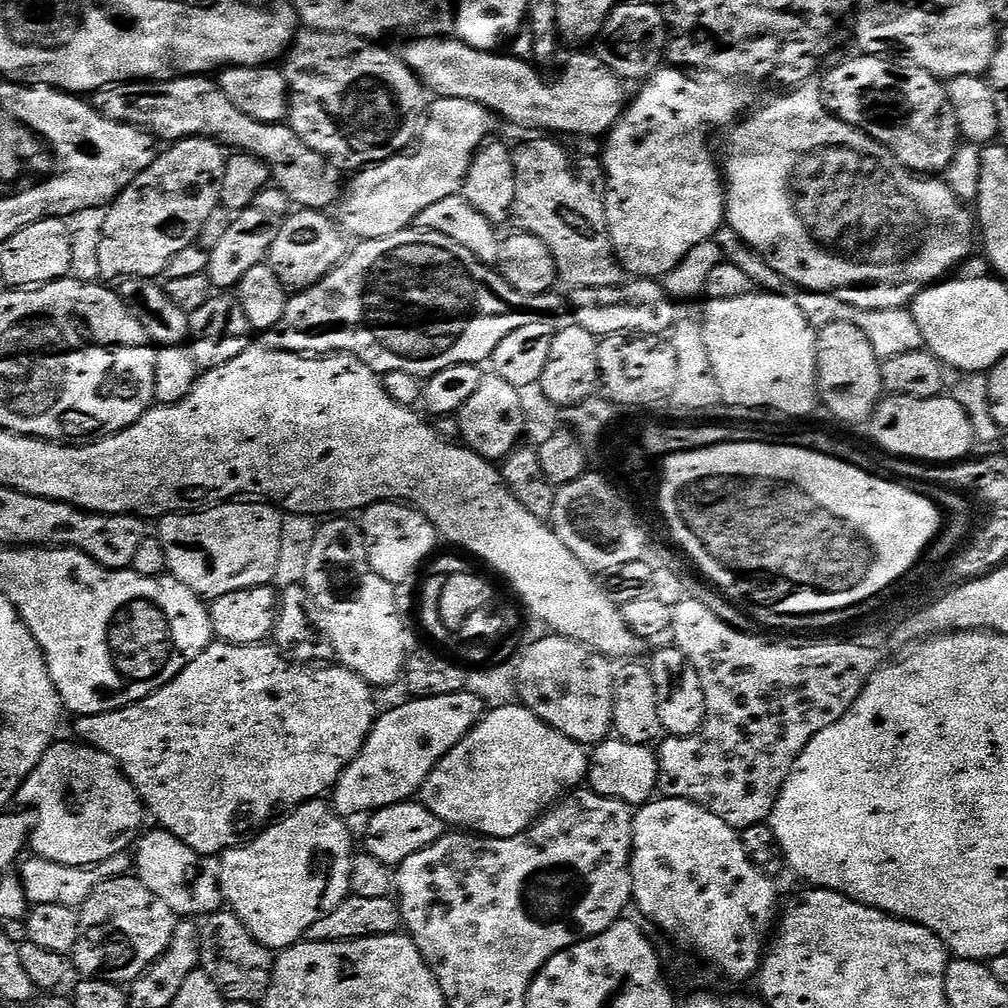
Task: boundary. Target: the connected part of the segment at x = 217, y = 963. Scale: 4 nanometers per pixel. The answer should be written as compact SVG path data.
M231 910L213 912L203 921L200 928L200 963L199 967L218 986L218 990L228 1002L250 1002L253 1006L259 1005L268 995L268 988L272 985L272 969L274 967L274 952L265 944L259 944L246 930L246 926Z

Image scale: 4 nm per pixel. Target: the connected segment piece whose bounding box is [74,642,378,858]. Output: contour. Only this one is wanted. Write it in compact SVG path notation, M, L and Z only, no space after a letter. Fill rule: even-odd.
M213 642L209 644L206 650L202 650L202 654L198 654L198 658L194 658L194 662L190 662L182 670L182 674L178 674L166 686L162 686L158 691L151 692L145 700L140 700L137 704L131 704L125 708L119 708L113 712L106 714L94 714L93 716L76 716L76 736L77 741L83 742L89 748L96 748L99 752L110 754L110 758L114 758L114 762L124 772L125 776L131 784L136 787L136 792L142 797L142 803L149 813L156 815L156 820L161 829L165 832L172 832L182 842L186 842L186 846L190 846L193 850L202 856L209 858L219 857L221 854L228 852L231 848L241 848L243 844L247 844L249 840L256 839L258 833L265 826L271 825L277 819L278 813L287 814L293 812L296 808L308 803L309 800L319 800L329 790L335 788L336 783L340 781L341 774L346 770L346 766L350 766L350 762L354 762L354 758L362 750L362 746L366 742L366 738L372 733L372 726L378 719L378 711L376 712L376 704L372 701L374 695L373 689L362 679L361 676L355 676L349 668L343 666L335 666L336 668L320 668L324 666L301 666L293 664L284 659L275 647L269 646L267 643L262 644L225 644L223 642Z

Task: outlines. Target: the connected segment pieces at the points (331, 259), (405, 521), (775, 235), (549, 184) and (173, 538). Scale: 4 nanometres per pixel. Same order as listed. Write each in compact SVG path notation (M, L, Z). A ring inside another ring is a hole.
M296 210L277 227L274 246L270 246L268 251L267 263L283 282L285 289L293 293L303 292L305 288L322 282L322 278L326 278L326 274L335 270L344 259L346 236L333 217L332 220L320 210Z
M404 502L371 504L363 509L358 523L364 534L370 566L394 586L406 583L419 570L420 563L435 550L438 541L437 530L428 517Z
M815 83L793 87L785 96L764 104L760 109L749 111L739 122L732 125L727 133L728 141L722 152L722 176L726 181L726 220L736 233L745 237L752 249L764 257L768 265L789 285L807 288L809 292L840 292L841 305L861 310L894 310L908 308L918 293L945 279L955 264L960 264L972 252L974 216L968 212L959 196L940 178L921 178L897 162L891 150L880 144L867 131L857 125L842 122L829 112L824 97Z
M540 138L544 140L528 140L525 144L520 144L517 148L511 149L512 165L516 171L516 197L514 198L514 206L512 207L512 216L514 220L520 223L519 227L523 231L532 233L533 236L539 238L545 246L550 250L550 254L556 263L556 271L561 281L565 280L568 284L573 284L576 288L593 288L599 290L602 288L617 287L618 280L616 275L621 275L622 269L616 259L615 252L612 251L612 240L609 238L606 225L604 222L604 169L599 159L591 160L588 156L571 156L566 149L560 144L555 144L555 139Z
M220 502L217 508L208 508L205 512L184 512L181 516L164 514L159 517L158 539L162 542L162 550L166 550L168 572L205 601L211 602L238 590L271 585L271 580L280 568L280 551L284 548L284 520L276 509L279 507L268 502L244 503L248 502Z

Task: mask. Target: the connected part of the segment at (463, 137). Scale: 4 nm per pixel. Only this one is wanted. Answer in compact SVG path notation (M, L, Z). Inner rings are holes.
M436 98L433 101L415 147L380 164L369 164L353 175L356 177L352 185L349 188L347 185L338 204L338 220L345 233L353 232L360 240L377 240L404 232L419 221L426 206L434 206L434 202L442 202L442 198L450 198L463 189L472 160L485 147L484 139L495 130L498 117L473 100Z

